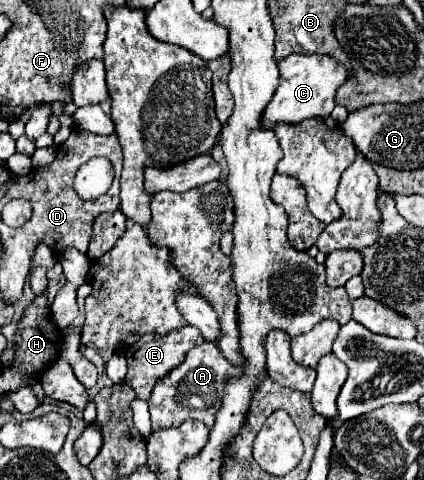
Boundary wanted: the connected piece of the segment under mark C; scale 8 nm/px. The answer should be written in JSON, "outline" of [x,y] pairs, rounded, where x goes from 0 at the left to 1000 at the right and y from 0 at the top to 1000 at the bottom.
{"outline":[[[691,110],[658,131],[663,173],[644,198],[644,210],[625,227],[620,265],[644,269],[653,256],[705,256],[733,244],[776,244],[790,223],[790,194],[818,169],[818,144],[781,115],[719,115]]]}

